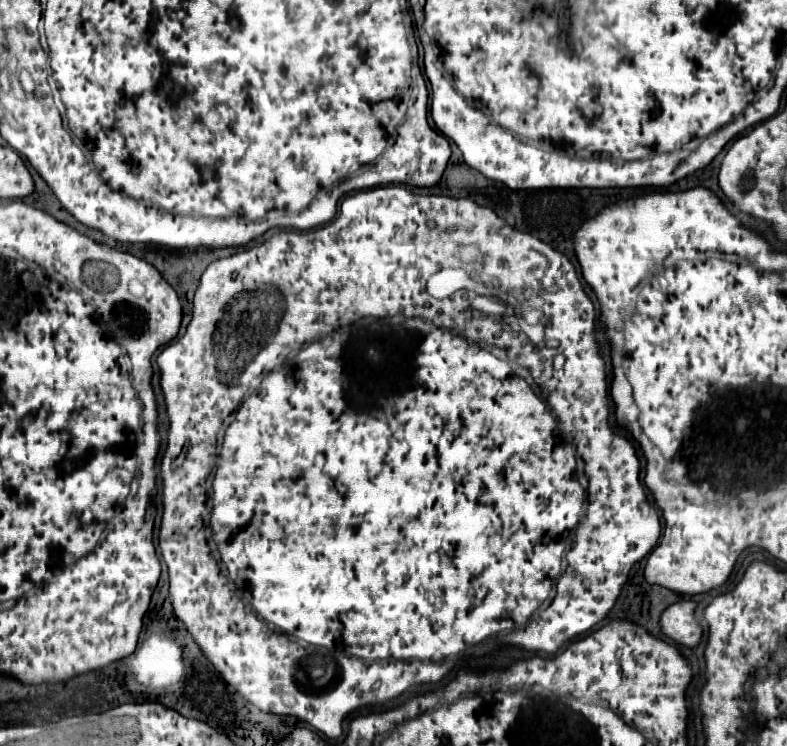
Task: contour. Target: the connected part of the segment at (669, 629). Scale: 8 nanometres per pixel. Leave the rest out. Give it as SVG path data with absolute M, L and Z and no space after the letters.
M680 601L670 605L660 619L662 631L676 643L696 647L702 641L702 627L694 617L694 609L696 609L694 601Z

